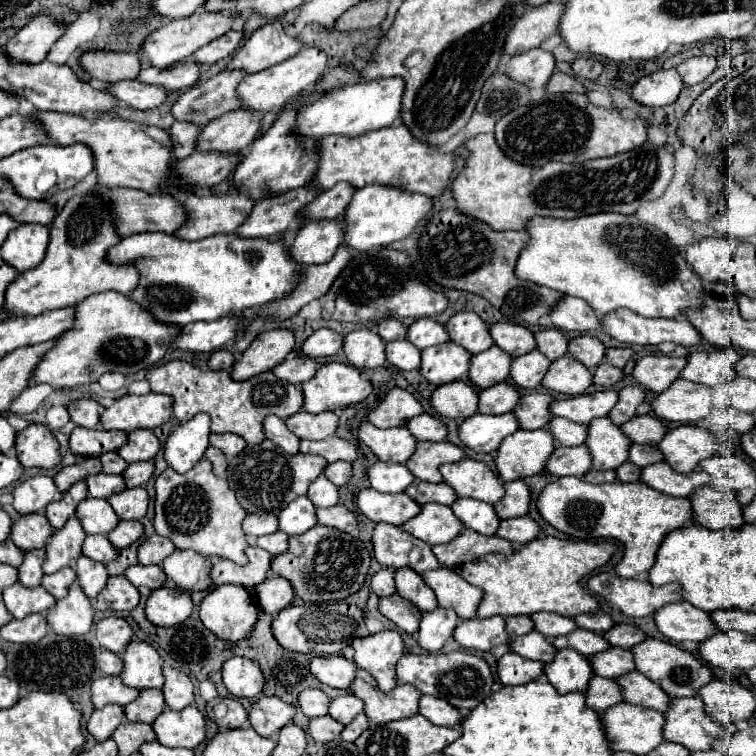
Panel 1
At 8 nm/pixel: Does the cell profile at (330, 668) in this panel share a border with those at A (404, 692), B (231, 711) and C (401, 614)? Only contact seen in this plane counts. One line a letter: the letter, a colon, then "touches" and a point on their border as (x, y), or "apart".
A: touches (354, 679)
B: apart
C: apart

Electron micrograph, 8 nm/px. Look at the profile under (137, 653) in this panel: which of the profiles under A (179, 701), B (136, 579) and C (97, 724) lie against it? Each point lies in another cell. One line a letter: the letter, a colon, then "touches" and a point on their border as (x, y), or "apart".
A: touches (163, 676)
B: apart
C: apart

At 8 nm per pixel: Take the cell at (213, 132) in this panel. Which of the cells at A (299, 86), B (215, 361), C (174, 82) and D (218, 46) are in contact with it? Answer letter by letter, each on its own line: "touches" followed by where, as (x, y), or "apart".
A: touches (250, 110)
B: apart
C: apart
D: apart

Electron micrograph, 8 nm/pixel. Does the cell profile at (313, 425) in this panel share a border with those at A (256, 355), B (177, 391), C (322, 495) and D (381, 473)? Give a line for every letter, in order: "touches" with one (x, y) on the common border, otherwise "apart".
A: apart
B: touches (293, 415)
C: apart
D: apart

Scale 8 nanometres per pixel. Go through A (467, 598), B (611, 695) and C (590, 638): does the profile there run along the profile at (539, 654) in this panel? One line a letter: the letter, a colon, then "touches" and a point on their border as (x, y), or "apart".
A: apart
B: apart
C: touches (552, 644)

